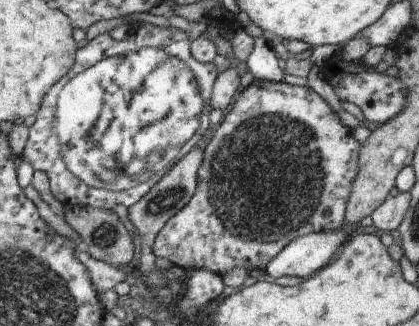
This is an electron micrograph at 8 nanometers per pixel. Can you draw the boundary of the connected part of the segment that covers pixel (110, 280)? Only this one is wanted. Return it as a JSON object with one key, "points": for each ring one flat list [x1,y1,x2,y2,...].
{"points":[[76,249,76,255,78,255,78,259,83,261,89,269,94,287,100,295,106,293,106,291,110,291,110,289,114,289,120,281,132,283,130,279,128,279,130,276,128,275,127,277,125,272,119,271,116,267,112,267,112,265,106,262,97,260,93,255,90,255,86,249]]}

